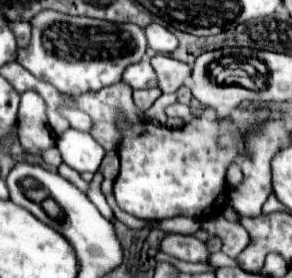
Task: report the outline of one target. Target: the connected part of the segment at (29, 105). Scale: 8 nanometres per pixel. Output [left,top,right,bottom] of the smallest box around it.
[21,91,55,155]

